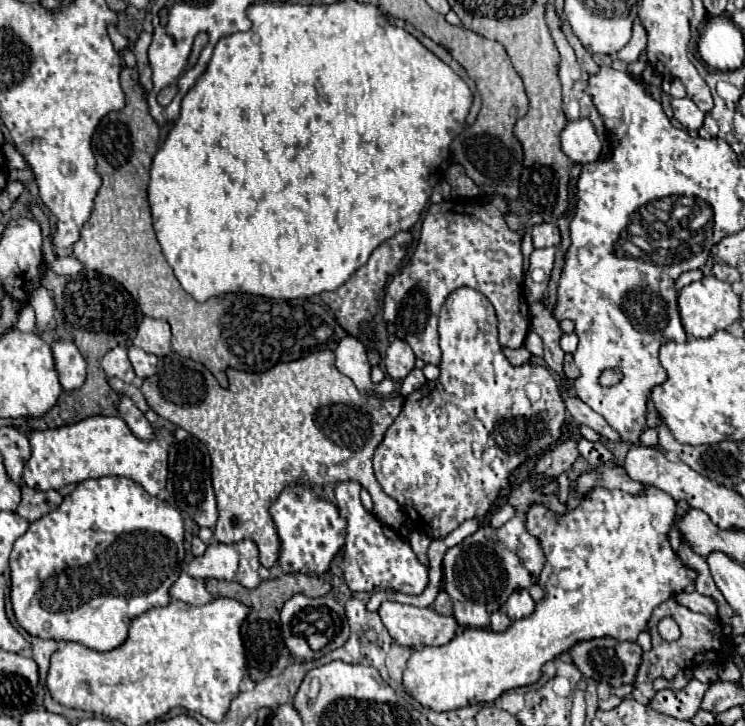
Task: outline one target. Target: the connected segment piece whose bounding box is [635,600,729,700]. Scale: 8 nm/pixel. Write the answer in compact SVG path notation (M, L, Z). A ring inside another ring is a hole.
M669 600L669 602L661 602L661 606L657 606L657 610L653 610L651 618L649 618L649 632L651 632L651 650L649 652L643 652L643 660L641 660L641 666L637 670L637 678L635 678L635 685L643 693L643 695L651 700L655 695L653 688L653 680L655 678L665 678L665 680L673 680L675 674L681 670L681 668L693 668L697 666L699 662L711 658L713 654L713 660L719 662L723 660L723 656L727 654L727 636L723 634L723 626L717 618L709 618L705 614L695 614L691 610L687 610L685 606L677 604L675 600ZM665 616L673 616L675 622L679 624L681 628L681 636L679 640L673 640L673 642L667 642L659 636L657 632L657 624L661 618Z

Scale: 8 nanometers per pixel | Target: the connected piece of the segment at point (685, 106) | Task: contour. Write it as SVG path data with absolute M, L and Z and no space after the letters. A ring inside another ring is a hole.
M671 98L671 108L683 128L695 132L703 126L705 114L695 106L695 102L691 98Z

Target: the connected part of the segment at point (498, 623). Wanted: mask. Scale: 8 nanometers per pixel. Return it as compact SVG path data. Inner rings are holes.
M499 610L499 612L495 612L491 616L491 628L495 632L505 632L509 628L509 624L511 624L511 620L509 620L509 616L503 610Z

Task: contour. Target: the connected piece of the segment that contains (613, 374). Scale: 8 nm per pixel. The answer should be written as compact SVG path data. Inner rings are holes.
M609 369L601 374L599 382L602 386L612 386L617 384L622 377L623 375L619 369Z

